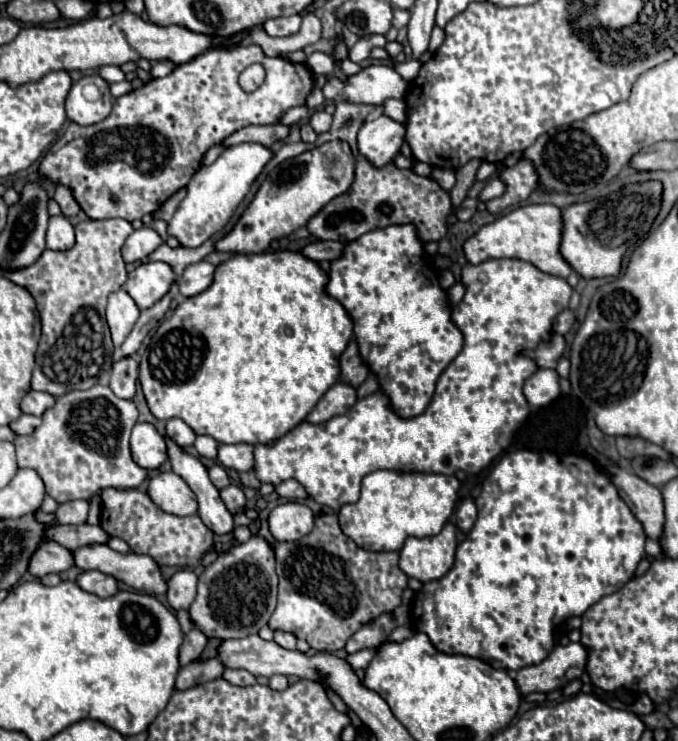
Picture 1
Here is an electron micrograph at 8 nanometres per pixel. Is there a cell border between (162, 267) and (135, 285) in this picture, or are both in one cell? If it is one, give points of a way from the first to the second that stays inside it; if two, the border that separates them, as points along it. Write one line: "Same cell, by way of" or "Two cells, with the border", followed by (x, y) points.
Same cell, by way of (151, 276)

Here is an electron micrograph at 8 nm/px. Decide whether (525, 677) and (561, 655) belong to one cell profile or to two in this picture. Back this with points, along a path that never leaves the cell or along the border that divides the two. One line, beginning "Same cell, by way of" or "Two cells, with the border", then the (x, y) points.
Same cell, by way of (559, 663)

